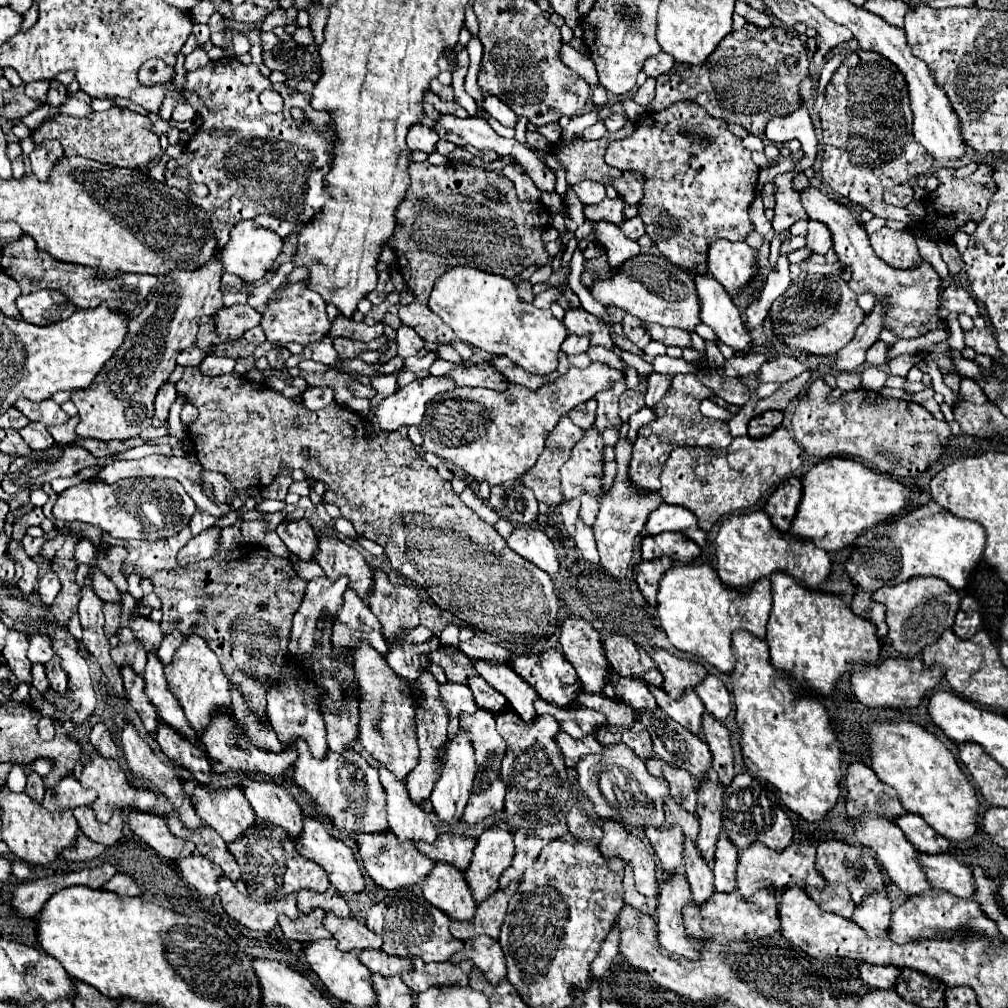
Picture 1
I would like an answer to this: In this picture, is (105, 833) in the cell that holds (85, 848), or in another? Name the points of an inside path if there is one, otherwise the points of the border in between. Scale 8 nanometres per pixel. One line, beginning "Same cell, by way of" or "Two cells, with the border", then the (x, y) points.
Two cells, with the border (80, 832), (84, 833), (88, 838), (90, 838), (90, 840), (93, 840), (94, 842), (100, 844), (104, 844), (104, 846), (107, 847)

